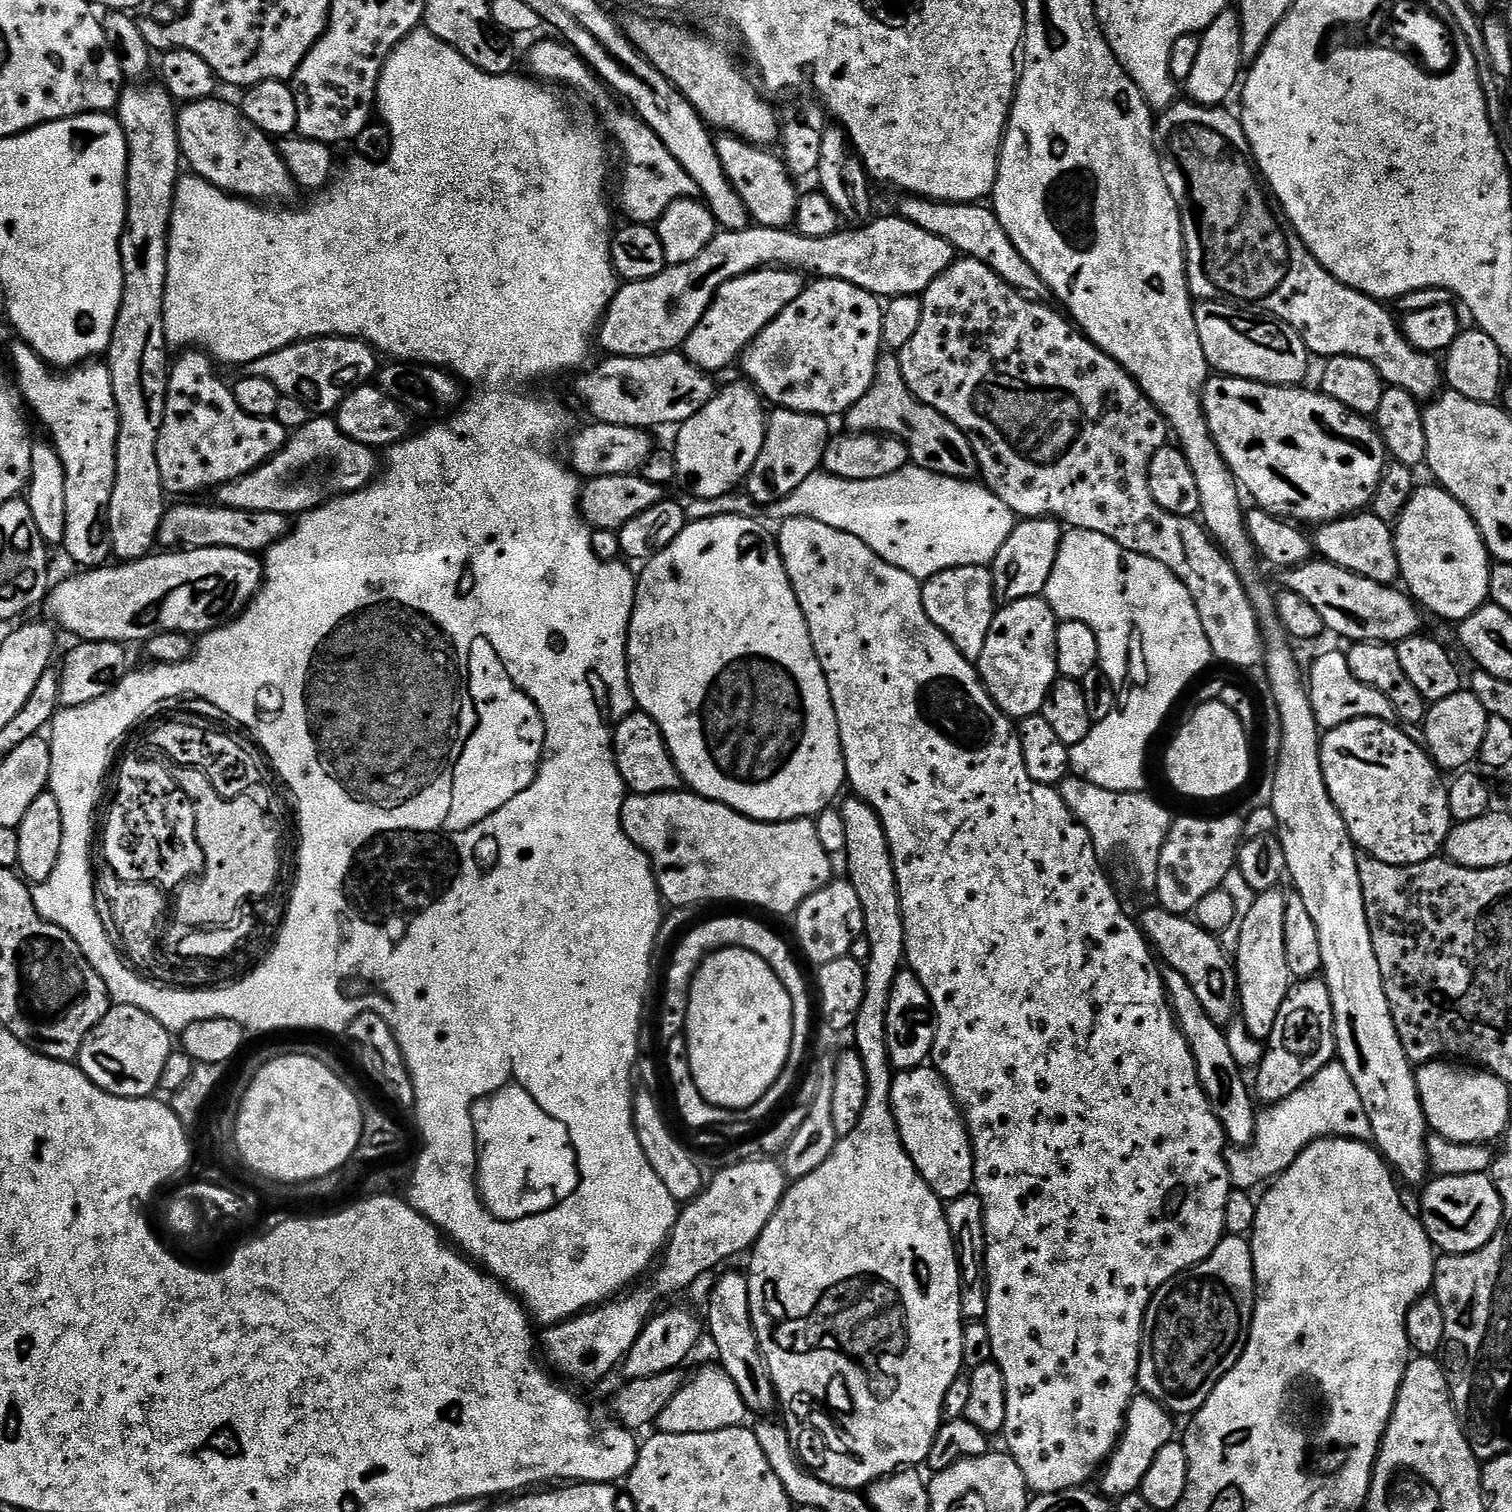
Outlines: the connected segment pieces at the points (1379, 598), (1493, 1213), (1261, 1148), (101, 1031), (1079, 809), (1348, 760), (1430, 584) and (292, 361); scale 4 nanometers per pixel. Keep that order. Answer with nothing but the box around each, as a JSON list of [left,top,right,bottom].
[[1287,558,1421,646],[1418,1172,1504,1256],[1227,1062,1372,1190],[78,1003,174,1100],[1058,774,1174,890],[1320,718,1454,864],[1394,486,1492,622],[246,336,378,414]]

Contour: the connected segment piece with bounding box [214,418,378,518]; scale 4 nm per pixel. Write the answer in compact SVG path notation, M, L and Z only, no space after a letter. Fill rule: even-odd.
M312 418L306 426L295 429L284 449L262 466L215 489L215 503L221 508L273 512L292 518L328 500L367 488L378 475L376 456L377 453L365 444L346 438L335 419Z

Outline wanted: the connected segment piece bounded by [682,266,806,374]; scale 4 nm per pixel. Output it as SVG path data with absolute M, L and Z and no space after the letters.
M757 268L755 272L747 272L745 276L726 282L716 292L712 304L702 314L698 326L684 340L682 354L694 366L706 373L717 374L723 368L743 357L745 348L751 344L798 294L806 287L806 280L799 271L791 268Z

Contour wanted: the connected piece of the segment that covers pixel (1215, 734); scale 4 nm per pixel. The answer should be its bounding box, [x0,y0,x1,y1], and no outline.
[1164,699,1252,800]

